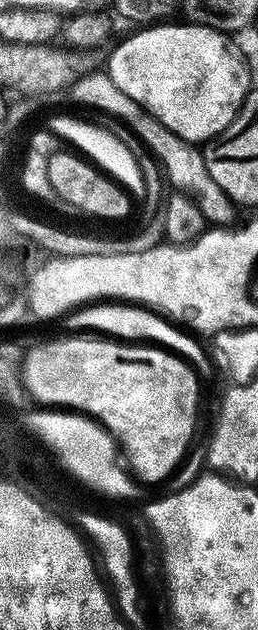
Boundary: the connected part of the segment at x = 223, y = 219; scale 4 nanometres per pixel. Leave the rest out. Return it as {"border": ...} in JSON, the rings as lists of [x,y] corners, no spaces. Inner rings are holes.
{"border":[[[95,71],[75,81],[68,90],[68,96],[78,105],[87,105],[90,109],[99,109],[99,114],[114,117],[125,124],[131,134],[135,133],[155,153],[154,157],[164,170],[169,188],[171,185],[174,191],[192,202],[200,211],[203,220],[214,227],[230,227],[235,224],[233,222],[235,202],[231,201],[230,196],[216,183],[216,179],[208,175],[205,152],[197,144],[180,139],[180,135],[168,131],[168,127],[157,121],[144,106],[128,99],[128,95],[124,95],[124,91],[116,87],[109,72]]]}

